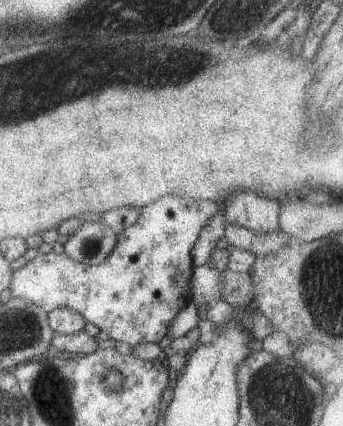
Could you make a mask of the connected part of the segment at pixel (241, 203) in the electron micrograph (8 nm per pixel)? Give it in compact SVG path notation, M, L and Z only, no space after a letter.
M252 192L237 193L222 204L227 220L232 224L252 230L255 236L279 230L281 204Z

